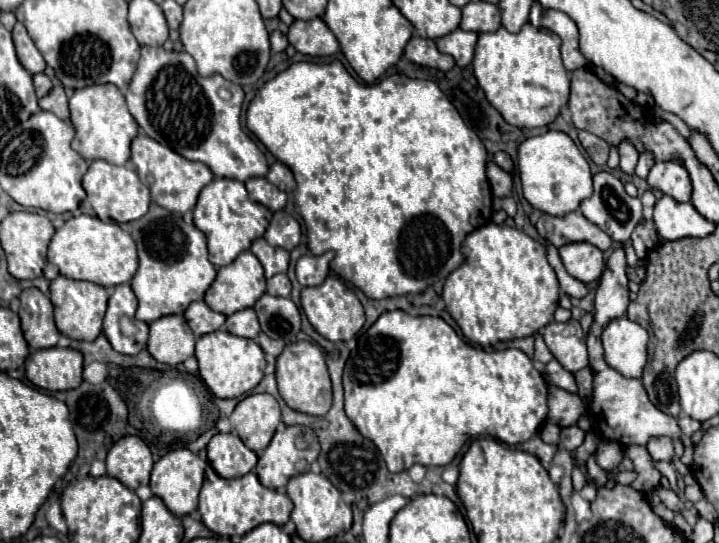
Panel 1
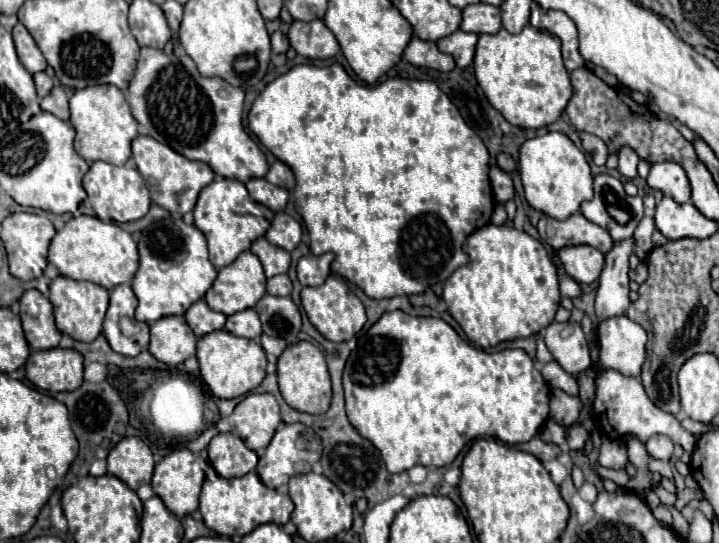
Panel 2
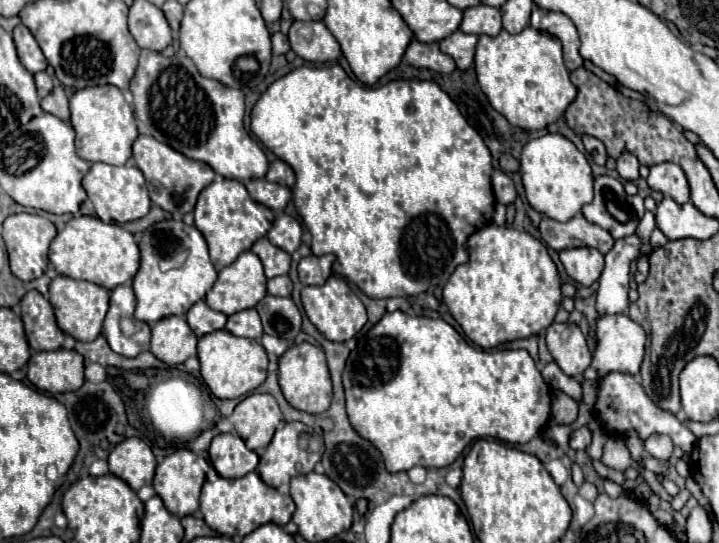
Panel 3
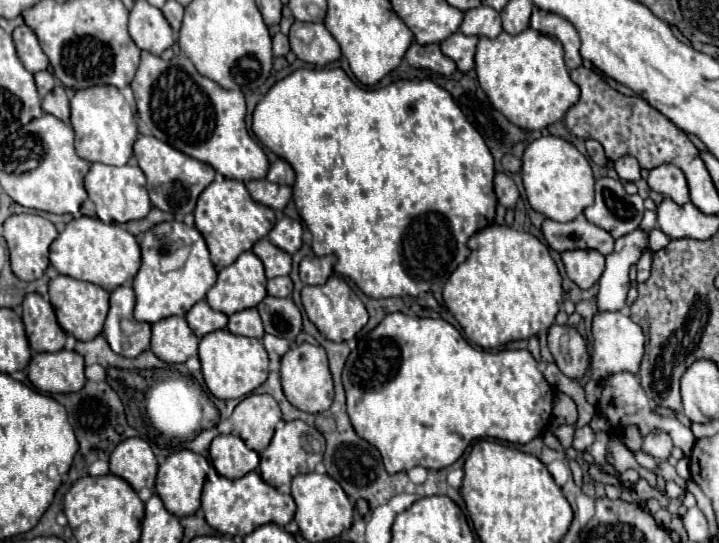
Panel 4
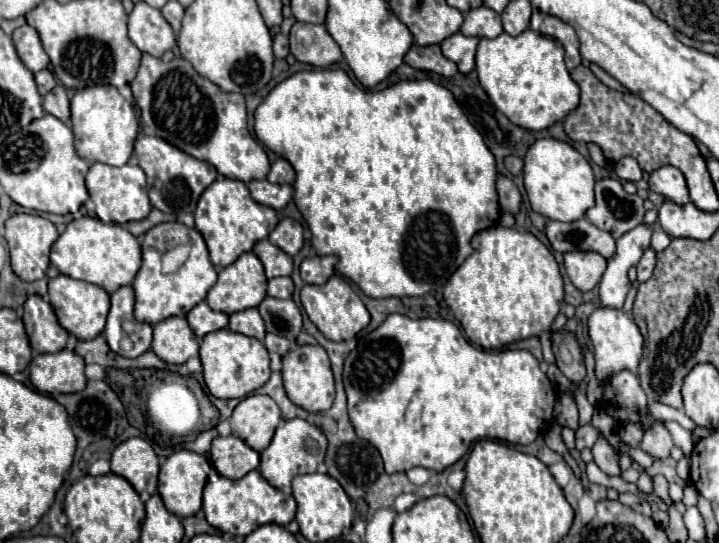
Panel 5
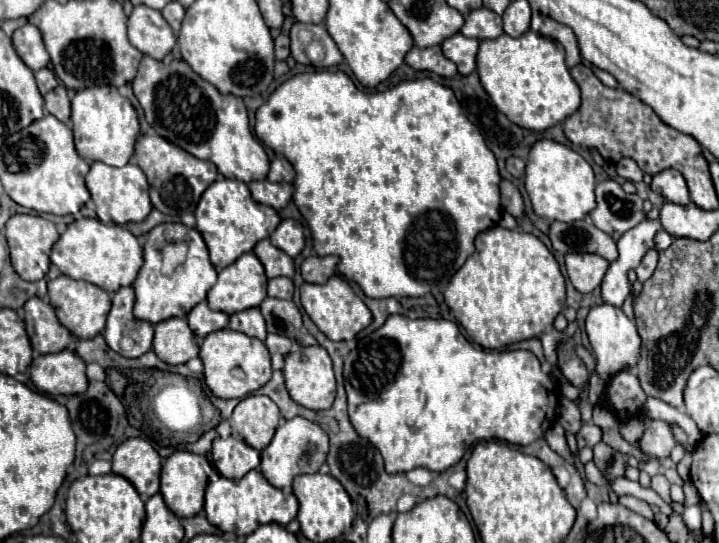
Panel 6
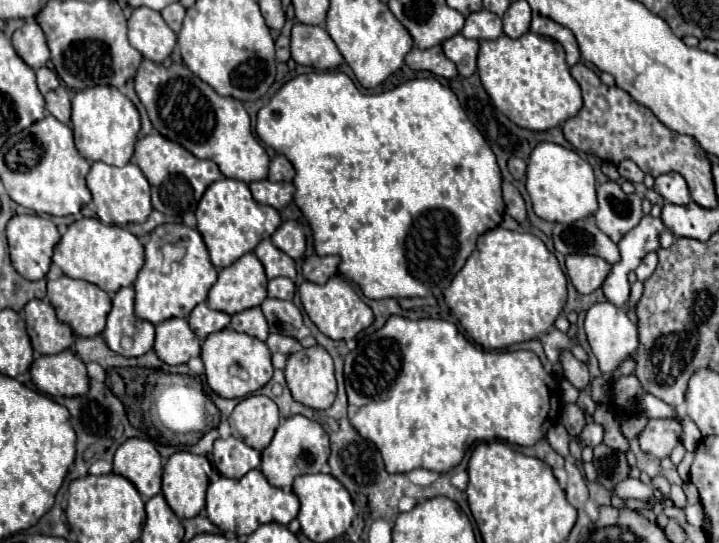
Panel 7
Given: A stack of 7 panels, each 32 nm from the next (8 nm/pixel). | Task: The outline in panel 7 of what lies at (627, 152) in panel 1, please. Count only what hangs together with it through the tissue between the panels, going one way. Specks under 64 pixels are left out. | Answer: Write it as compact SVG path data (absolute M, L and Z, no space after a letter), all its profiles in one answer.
M624 160L624 162L620 162L620 164L618 164L618 172L622 174L624 180L628 180L628 182L632 182L632 184L644 180L644 172L642 172L632 160Z

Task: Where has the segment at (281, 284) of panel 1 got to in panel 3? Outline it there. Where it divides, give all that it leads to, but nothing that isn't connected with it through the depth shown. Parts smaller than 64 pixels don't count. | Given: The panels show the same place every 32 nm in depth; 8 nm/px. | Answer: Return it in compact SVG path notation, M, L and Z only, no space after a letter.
M276 276L268 280L268 294L272 296L290 296L292 280L288 276Z

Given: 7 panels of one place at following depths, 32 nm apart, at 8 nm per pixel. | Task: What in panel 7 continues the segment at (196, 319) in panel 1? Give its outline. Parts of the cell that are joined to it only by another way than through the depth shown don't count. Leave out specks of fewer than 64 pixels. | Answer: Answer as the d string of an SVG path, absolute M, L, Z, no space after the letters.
M202 302L202 304L198 304L198 306L190 312L188 322L190 322L190 328L194 330L194 334L196 334L200 340L204 340L208 334L228 328L230 316L228 316L226 312L212 310L212 308L208 308L206 302Z

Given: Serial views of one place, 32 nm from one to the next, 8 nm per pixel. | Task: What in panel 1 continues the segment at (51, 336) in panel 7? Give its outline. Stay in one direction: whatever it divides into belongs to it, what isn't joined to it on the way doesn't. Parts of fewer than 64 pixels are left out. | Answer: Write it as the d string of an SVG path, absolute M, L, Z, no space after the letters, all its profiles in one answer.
M28 288L20 294L20 320L28 346L32 350L52 348L58 344L60 332L54 324L52 302L38 288Z

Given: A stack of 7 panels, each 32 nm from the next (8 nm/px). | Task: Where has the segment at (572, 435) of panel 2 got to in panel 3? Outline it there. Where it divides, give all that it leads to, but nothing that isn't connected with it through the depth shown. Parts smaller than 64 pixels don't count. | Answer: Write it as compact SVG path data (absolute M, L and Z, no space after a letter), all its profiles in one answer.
M582 426L582 428L574 430L572 436L570 436L570 446L574 450L586 450L590 446L590 442L592 442L592 432L590 432L588 426Z

